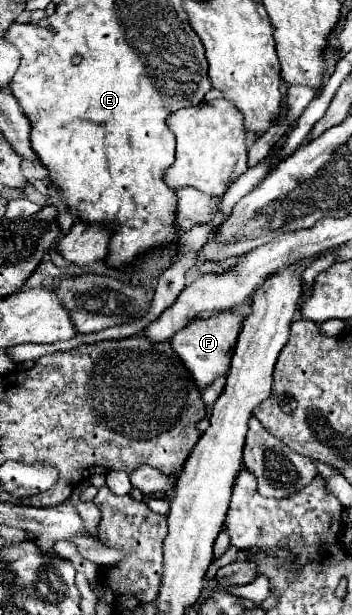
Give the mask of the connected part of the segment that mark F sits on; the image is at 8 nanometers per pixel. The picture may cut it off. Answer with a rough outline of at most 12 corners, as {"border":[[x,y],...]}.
{"border":[[214,313],[170,339],[198,389],[228,373],[244,315]]}

